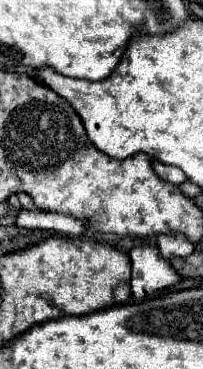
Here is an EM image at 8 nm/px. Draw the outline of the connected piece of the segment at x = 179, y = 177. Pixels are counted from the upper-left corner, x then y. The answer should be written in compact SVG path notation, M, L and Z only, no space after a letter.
M157 160L153 162L153 170L157 172L157 176L159 176L161 180L165 180L165 182L169 182L169 184L181 184L181 182L185 182L185 180L187 180L187 178L185 178L185 174L183 174L183 172L179 172L179 168L159 164Z

